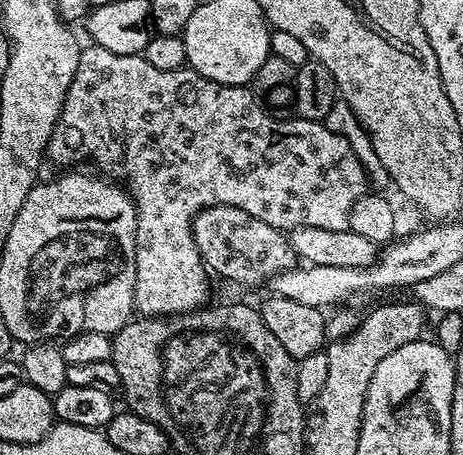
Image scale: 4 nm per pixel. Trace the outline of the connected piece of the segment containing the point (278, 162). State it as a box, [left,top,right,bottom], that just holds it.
[46,43,369,317]

